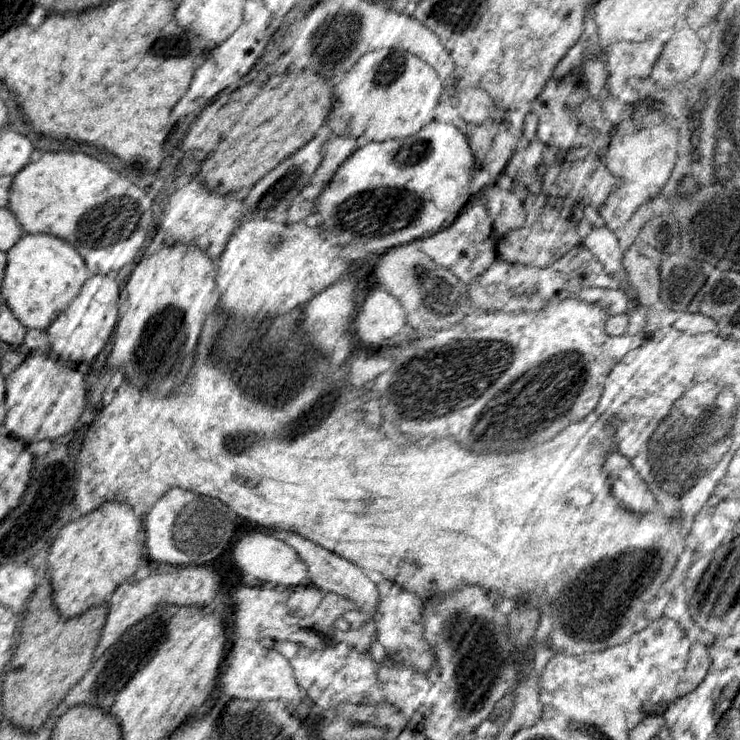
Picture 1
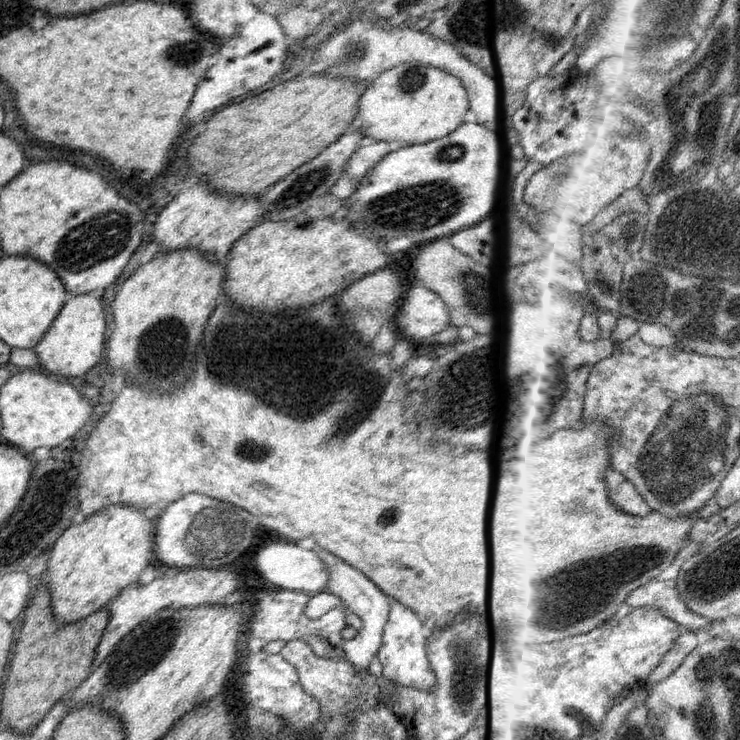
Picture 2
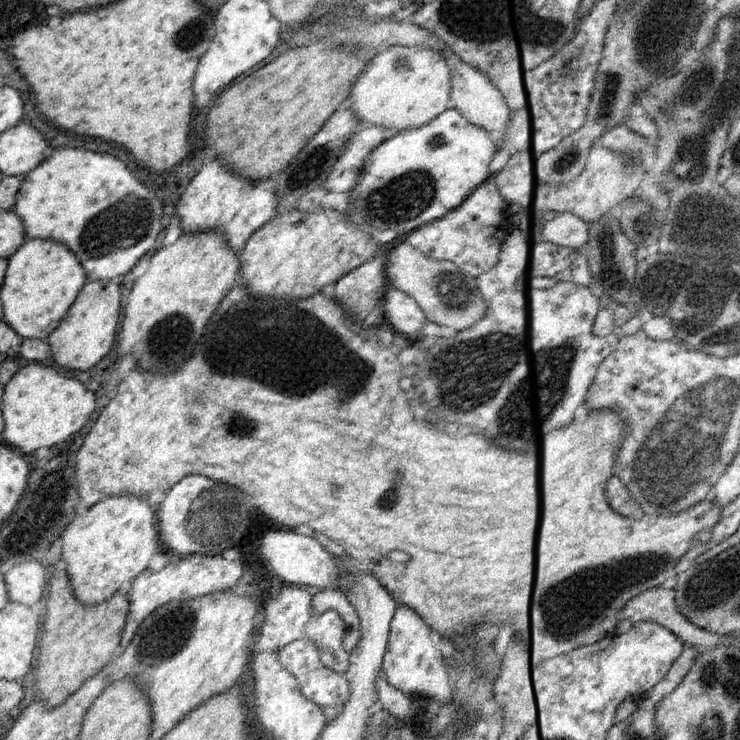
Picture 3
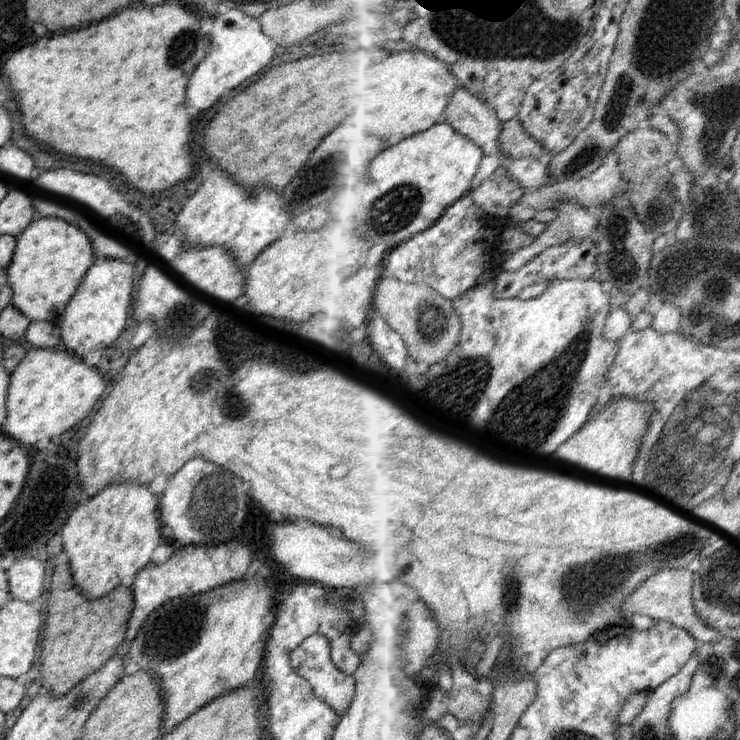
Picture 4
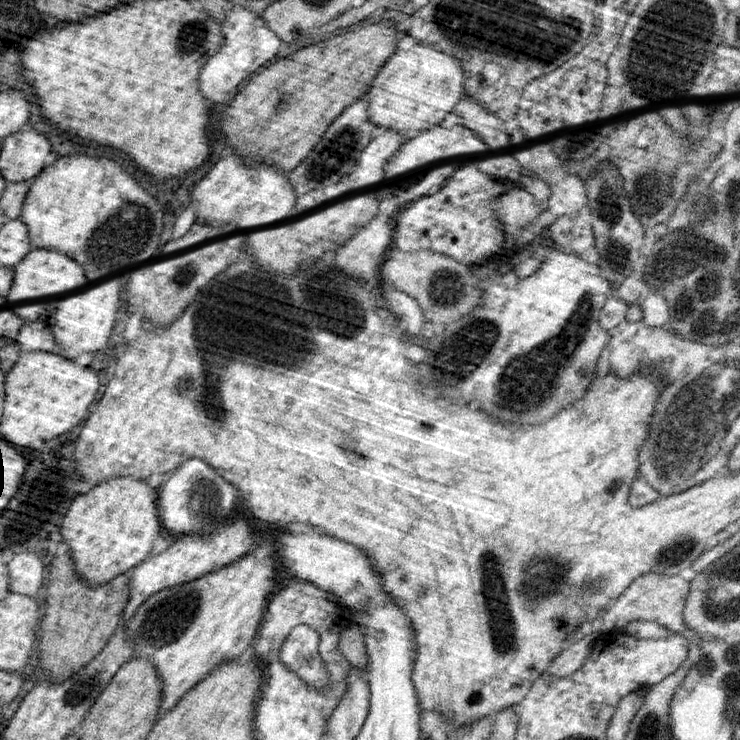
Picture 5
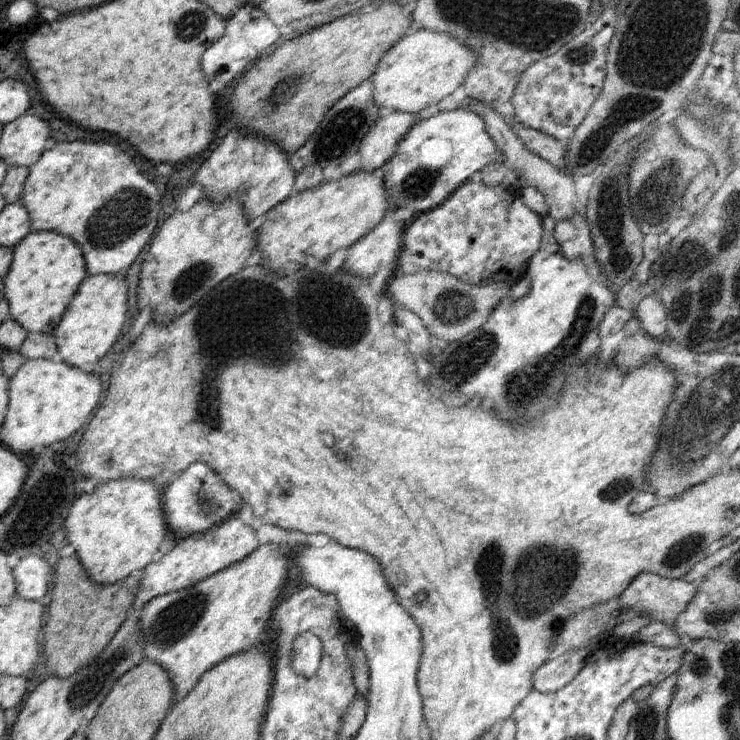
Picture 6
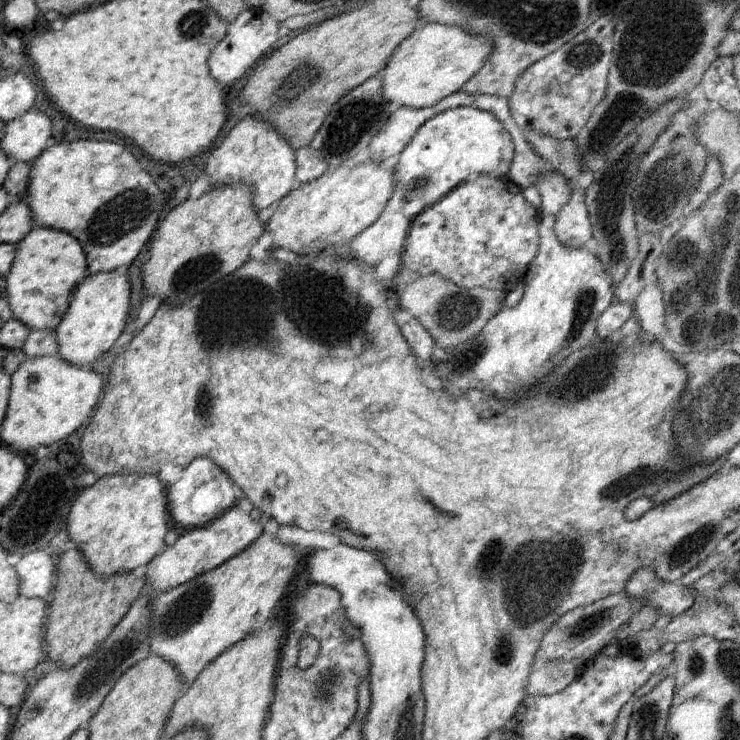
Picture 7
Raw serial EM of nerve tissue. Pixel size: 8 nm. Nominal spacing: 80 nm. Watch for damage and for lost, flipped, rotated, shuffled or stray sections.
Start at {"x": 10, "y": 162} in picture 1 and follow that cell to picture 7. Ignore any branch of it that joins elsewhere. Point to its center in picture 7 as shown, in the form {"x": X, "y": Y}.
{"x": 26, "y": 137}

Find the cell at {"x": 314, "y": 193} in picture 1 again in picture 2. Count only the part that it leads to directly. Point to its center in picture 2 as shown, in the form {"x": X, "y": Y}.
{"x": 365, "y": 157}

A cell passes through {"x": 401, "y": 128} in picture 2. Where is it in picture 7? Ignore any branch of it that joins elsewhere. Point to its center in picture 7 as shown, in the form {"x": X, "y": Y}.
{"x": 436, "y": 62}

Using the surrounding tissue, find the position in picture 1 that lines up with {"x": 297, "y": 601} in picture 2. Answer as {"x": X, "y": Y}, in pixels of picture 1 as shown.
{"x": 285, "y": 595}

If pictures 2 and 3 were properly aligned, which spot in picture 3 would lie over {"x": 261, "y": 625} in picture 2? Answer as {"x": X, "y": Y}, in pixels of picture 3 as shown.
{"x": 260, "y": 628}

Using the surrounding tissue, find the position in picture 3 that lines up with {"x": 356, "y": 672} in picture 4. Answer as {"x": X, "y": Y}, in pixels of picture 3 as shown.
{"x": 347, "y": 674}

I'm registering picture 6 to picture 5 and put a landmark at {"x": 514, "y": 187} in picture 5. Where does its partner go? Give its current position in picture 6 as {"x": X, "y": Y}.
{"x": 518, "y": 204}

